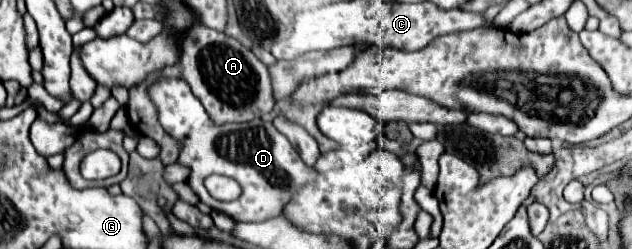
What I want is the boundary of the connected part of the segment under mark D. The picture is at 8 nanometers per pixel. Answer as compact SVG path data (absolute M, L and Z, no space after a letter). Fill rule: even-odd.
M177 78L159 80L157 84L153 84L151 96L157 102L159 122L163 130L181 146L177 164L189 168L187 184L191 186L191 190L203 204L231 216L237 222L261 222L265 218L279 216L285 202L305 182L313 182L313 178L317 176L313 168L301 162L289 140L281 132L277 132L271 122L255 118L245 124L215 124L205 112L203 104L193 96L187 82L181 82ZM211 174L235 178L243 188L243 196L235 202L215 200L203 184Z

